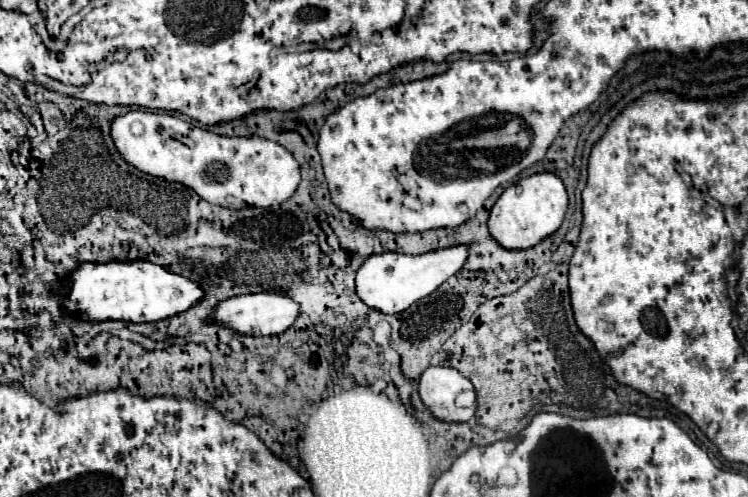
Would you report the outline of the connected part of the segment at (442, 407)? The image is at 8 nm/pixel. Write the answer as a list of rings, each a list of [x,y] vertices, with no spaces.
[[[429,366],[419,382],[423,404],[445,422],[467,422],[475,416],[475,406],[459,408],[455,404],[455,398],[465,390],[473,390],[471,380],[449,366]]]

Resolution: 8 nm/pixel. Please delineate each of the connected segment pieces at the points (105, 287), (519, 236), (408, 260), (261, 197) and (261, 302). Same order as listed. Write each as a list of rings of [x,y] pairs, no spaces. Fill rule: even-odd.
[[[149,260],[135,262],[83,262],[69,276],[71,292],[63,298],[63,308],[77,312],[83,320],[127,320],[127,322],[157,322],[189,310],[205,298],[199,282],[189,280],[167,266]]]
[[[539,172],[519,180],[519,184],[509,186],[495,206],[491,208],[489,216],[489,232],[503,248],[531,248],[539,244],[543,238],[551,236],[563,222],[567,212],[569,200],[563,182],[551,172]]]
[[[457,244],[417,256],[399,254],[399,252],[383,252],[369,256],[363,262],[363,266],[357,270],[357,294],[367,306],[377,308],[385,314],[403,312],[419,298],[435,292],[435,288],[439,288],[449,276],[459,272],[467,262],[467,256],[469,256],[469,246],[465,244]]]
[[[131,110],[119,118],[115,118],[115,124],[111,124],[111,136],[115,140],[115,146],[119,148],[121,156],[135,168],[139,168],[141,172],[147,172],[151,176],[159,176],[159,178],[165,178],[169,182],[181,182],[189,188],[193,188],[203,200],[211,202],[211,204],[217,204],[217,206],[223,206],[223,208],[245,208],[245,206],[275,206],[275,204],[281,204],[285,200],[289,200],[293,196],[293,192],[297,190],[299,182],[301,182],[301,170],[299,170],[299,162],[295,160],[295,156],[283,148],[281,144],[273,142],[273,140],[267,140],[267,138],[261,138],[261,136],[219,136],[219,134],[213,134],[209,130],[201,130],[197,126],[189,126],[189,122],[183,122],[179,120],[177,116],[173,114],[159,114],[159,112],[151,112],[151,110]]]
[[[257,292],[257,294],[233,296],[231,300],[223,300],[223,304],[219,304],[215,312],[215,320],[219,320],[219,324],[227,324],[229,328],[235,328],[235,332],[243,332],[251,336],[271,336],[289,330],[293,322],[299,318],[299,314],[301,314],[301,306],[289,294]]]

